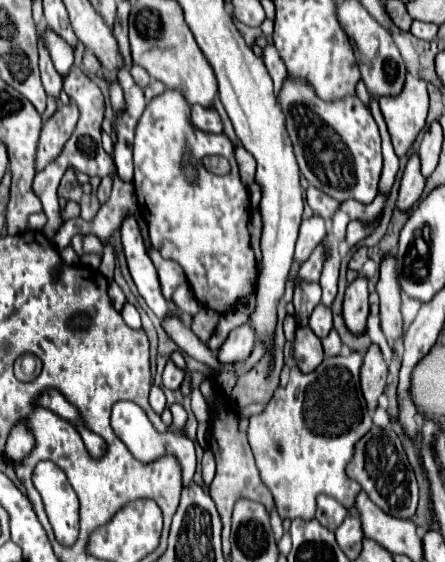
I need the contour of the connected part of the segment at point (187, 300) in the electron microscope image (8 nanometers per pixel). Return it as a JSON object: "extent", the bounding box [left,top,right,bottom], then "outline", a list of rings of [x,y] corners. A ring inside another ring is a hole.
{"extent":[170,282,202,316],"outline":[[[188,282],[180,284],[180,286],[174,290],[174,294],[172,294],[170,300],[176,302],[186,316],[194,316],[194,314],[202,308],[202,304],[196,300],[196,296],[194,296],[194,292],[192,292],[192,288],[190,288]]]}

